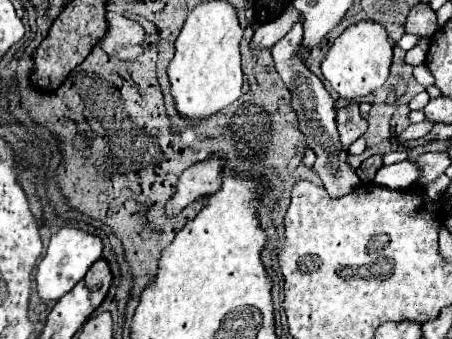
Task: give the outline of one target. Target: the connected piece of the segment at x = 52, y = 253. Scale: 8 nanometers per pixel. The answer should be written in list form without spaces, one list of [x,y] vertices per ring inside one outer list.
[[[61,227],[49,241],[47,253],[37,267],[37,291],[43,301],[57,301],[67,291],[71,291],[89,271],[89,267],[101,257],[103,239],[99,235],[91,235],[77,227]]]

